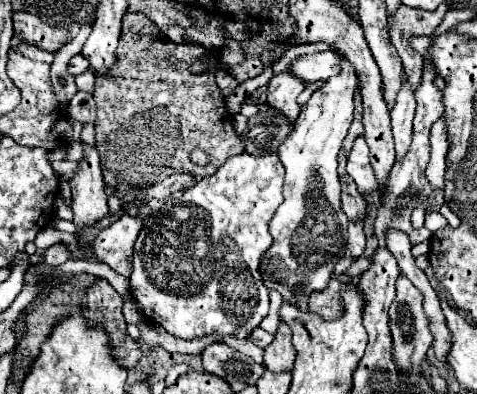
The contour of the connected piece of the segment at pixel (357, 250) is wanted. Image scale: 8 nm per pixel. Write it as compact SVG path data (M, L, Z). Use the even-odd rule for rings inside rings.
M349 223L349 241L347 241L347 253L345 253L345 259L341 263L335 265L333 273L335 275L341 275L347 271L347 267L359 259L363 255L363 249L365 249L365 235L363 235L363 223Z

